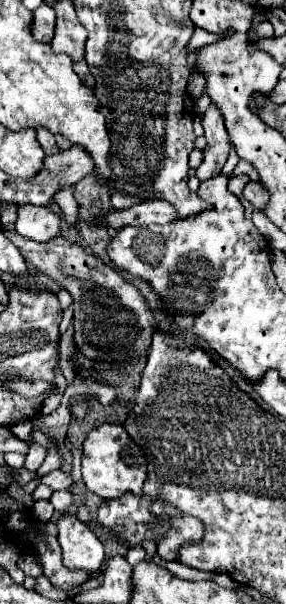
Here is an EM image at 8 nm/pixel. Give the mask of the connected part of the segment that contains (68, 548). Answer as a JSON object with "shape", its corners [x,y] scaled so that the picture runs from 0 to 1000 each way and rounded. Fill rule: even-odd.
{"shape":[[[220,849],[199,863],[206,899],[220,909],[220,935],[234,942],[339,945],[360,932],[360,902],[311,869],[283,866],[255,849]]]}

